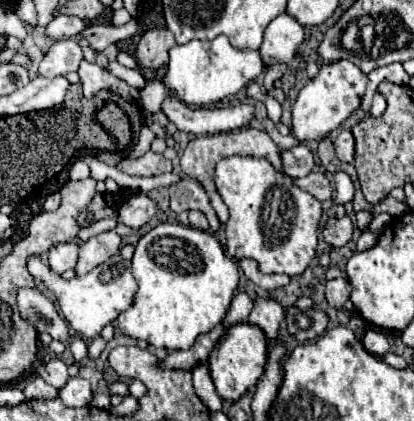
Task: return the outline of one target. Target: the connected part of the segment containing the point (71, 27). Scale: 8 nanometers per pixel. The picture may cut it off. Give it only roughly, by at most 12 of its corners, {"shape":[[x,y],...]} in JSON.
{"shape":[[57,16],[47,26],[51,38],[71,38],[83,30],[77,16]]}

